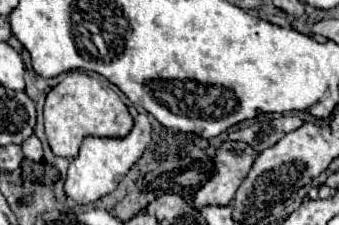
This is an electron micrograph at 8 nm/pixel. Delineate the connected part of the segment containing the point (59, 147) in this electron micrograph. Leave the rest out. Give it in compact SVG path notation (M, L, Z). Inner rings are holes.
M69 71L67 77L55 85L45 101L45 133L55 155L73 159L79 151L81 141L87 135L93 137L125 137L133 127L133 117L127 105L110 87L111 83L103 76L89 71Z

